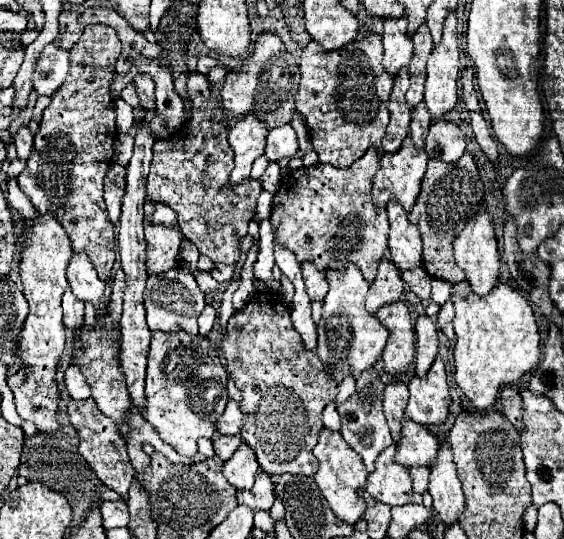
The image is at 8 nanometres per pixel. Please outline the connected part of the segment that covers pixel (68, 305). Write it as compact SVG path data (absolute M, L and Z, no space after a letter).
M68 288L68 292L64 292L62 308L64 308L64 326L68 330L72 330L74 334L78 334L80 332L78 328L84 324L84 304L80 304L72 296L72 290L70 288Z

